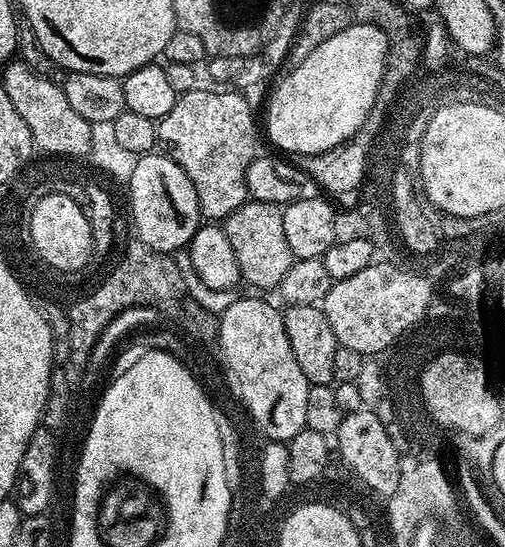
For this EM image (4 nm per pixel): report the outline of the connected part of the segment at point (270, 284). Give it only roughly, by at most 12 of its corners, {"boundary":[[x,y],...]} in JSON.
{"boundary":[[247,200],[221,227],[252,290],[292,263],[283,210]]}

